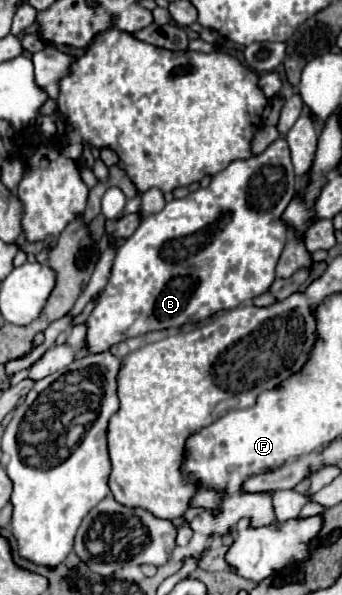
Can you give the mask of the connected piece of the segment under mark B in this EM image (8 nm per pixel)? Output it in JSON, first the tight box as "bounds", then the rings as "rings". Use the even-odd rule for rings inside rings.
{"bounds":[86,138,296,352],"rings":[[[278,138],[276,142],[272,142],[262,154],[252,156],[248,160],[234,160],[228,164],[228,168],[224,168],[222,172],[218,172],[212,182],[208,184],[208,188],[200,188],[196,192],[190,192],[186,198],[180,200],[172,200],[164,206],[164,210],[146,216],[140,226],[136,228],[136,232],[118,248],[114,266],[112,266],[112,274],[110,280],[106,284],[106,288],[102,290],[96,308],[92,310],[92,314],[88,316],[88,336],[86,336],[86,346],[90,348],[90,352],[104,352],[110,350],[112,344],[118,344],[122,340],[134,338],[134,336],[142,336],[146,332],[162,332],[162,330],[170,330],[170,328],[180,328],[180,326],[196,326],[200,322],[204,322],[208,316],[212,316],[218,310],[230,310],[236,308],[240,304],[246,304],[250,300],[254,300],[256,296],[268,292],[270,284],[274,282],[276,274],[276,262],[280,258],[280,252],[286,244],[286,226],[280,220],[286,204],[292,200],[296,192],[296,176],[294,176],[294,168],[292,168],[292,160],[290,160],[290,148],[288,142],[284,138]]]}

